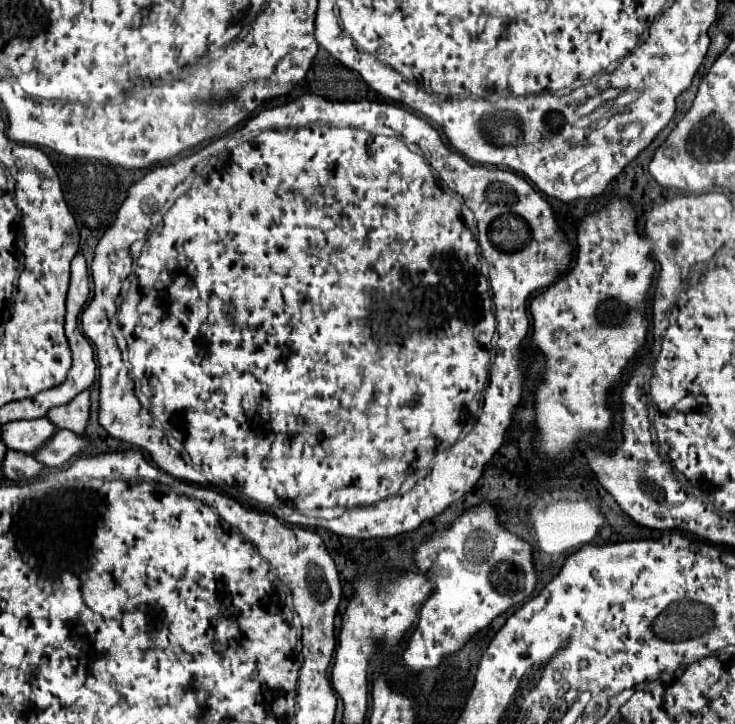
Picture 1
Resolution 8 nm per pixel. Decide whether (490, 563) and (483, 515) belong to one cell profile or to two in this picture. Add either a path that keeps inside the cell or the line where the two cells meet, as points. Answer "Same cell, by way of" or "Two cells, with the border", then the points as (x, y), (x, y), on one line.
Same cell, by way of (490, 559)

